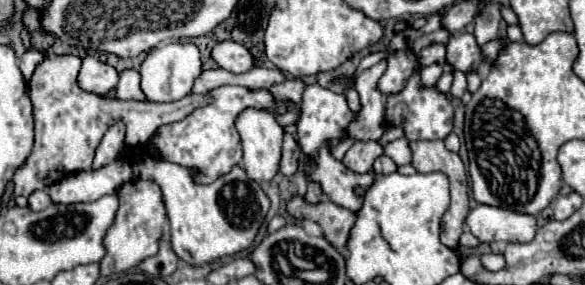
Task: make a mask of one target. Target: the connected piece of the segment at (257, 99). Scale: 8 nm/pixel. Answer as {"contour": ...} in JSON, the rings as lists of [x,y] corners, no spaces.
{"contour":[[[221,86],[211,90],[213,102],[205,108],[195,110],[183,122],[173,122],[171,126],[163,126],[157,130],[153,138],[155,158],[163,158],[181,166],[197,168],[197,182],[213,182],[215,178],[227,174],[231,166],[241,164],[241,142],[235,130],[235,118],[247,106],[267,108],[275,112],[275,102],[267,90],[249,90],[241,86]]]}

